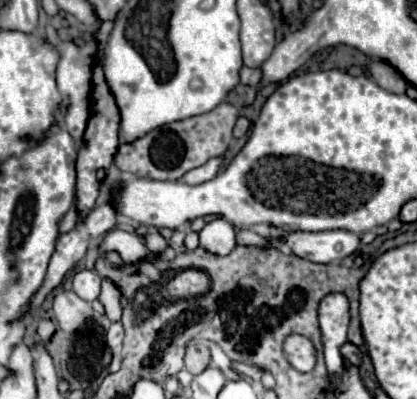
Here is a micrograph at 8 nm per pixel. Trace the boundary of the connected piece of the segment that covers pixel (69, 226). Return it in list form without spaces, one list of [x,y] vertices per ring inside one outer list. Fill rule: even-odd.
[[[72,205],[72,207],[66,211],[66,215],[60,219],[60,223],[58,223],[60,233],[68,233],[68,231],[72,231],[72,229],[78,225],[78,221],[80,221],[80,215],[78,215],[76,207]]]

